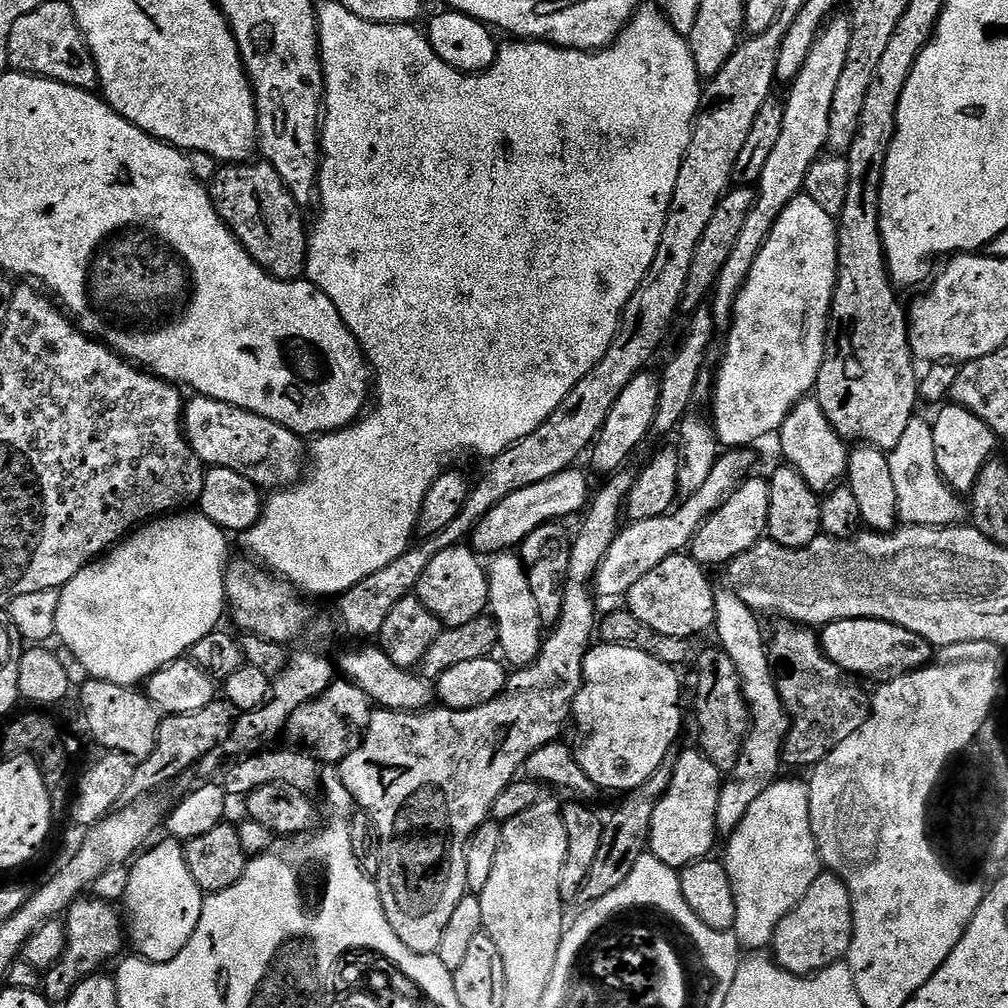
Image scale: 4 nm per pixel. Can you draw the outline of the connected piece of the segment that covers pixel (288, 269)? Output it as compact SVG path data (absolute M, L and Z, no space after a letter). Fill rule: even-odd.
M245 162L242 164L226 164L217 167L215 174L213 174L211 180L207 181L206 187L208 189L208 196L212 199L212 205L216 213L220 215L220 221L228 227L234 236L234 238L243 246L246 250L246 254L250 256L253 262L258 267L265 268L269 274L275 280L299 280L305 275L308 267L308 237L310 235L309 229L304 228L304 216L302 213L301 205L296 203L296 199L290 194L290 190L286 190L286 186L282 182L282 178L278 174L278 170L274 170L274 166L265 164L263 162Z

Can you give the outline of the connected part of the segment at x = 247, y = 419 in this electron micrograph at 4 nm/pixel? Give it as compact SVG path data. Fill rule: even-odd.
M193 395L184 405L184 437L194 450L200 463L213 468L234 470L234 474L242 474L242 478L250 478L258 489L279 490L290 488L300 483L306 472L306 444L301 437L278 422L270 422L270 418L262 418L250 410L242 410L238 406L230 406L226 402L218 402L214 398Z

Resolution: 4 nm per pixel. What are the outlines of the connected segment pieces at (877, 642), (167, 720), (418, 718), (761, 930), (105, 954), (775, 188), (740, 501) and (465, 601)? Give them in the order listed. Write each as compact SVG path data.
M836 620L823 625L819 637L825 654L845 673L869 676L875 682L887 682L907 672L917 672L919 668L927 668L934 659L934 646L926 642L926 638L914 634L914 630L881 620Z
M217 698L210 702L210 706L194 710L194 714L164 716L158 726L158 742L154 742L154 751L150 758L137 763L134 778L130 778L130 786L126 786L123 803L133 804L135 800L147 797L154 788L176 779L191 768L195 769L205 756L213 755L228 739L237 715L235 706L229 700Z
M623 468L611 475L607 482L600 490L591 497L590 503L586 508L584 521L580 524L580 529L577 530L576 536L571 537L571 548L569 550L569 570L567 580L564 583L564 602L562 604L561 616L558 618L555 627L547 633L546 639L541 643L539 653L535 661L527 666L521 667L520 672L513 671L508 677L508 686L503 692L498 693L490 702L486 702L477 708L470 710L458 710L457 708L446 708L443 706L433 706L424 709L423 712L395 712L389 708L380 708L373 711L366 731L364 733L364 741L357 743L353 747L352 752L348 757L338 765L340 773L340 782L346 786L346 790L352 795L355 807L369 815L377 828L378 838L380 839L380 865L378 872L374 877L376 889L382 898L382 906L386 910L386 919L390 922L390 926L394 926L394 934L398 934L398 938L402 938L402 942L406 942L406 946L410 946L410 950L414 950L419 956L432 956L439 953L440 943L442 942L442 934L446 930L446 925L450 922L450 917L454 914L454 909L457 908L458 902L462 902L462 898L468 892L468 883L466 882L466 850L468 844L472 840L472 835L479 830L485 822L487 822L492 814L494 806L494 798L498 798L498 794L502 794L502 790L506 790L506 786L510 786L512 781L521 775L522 769L525 767L527 760L535 751L541 750L548 743L554 743L561 739L560 731L564 728L564 723L573 719L572 707L578 698L580 688L584 684L584 659L588 653L590 645L594 640L594 633L598 628L598 615L596 616L597 597L593 591L593 576L599 568L599 564L606 558L607 551L610 550L611 543L614 542L617 535L622 529L622 513L625 511L625 500L629 496L630 490L633 488L635 473L629 471L628 468Z
M777 779L775 784L762 794L762 798L755 800L746 810L746 818L738 822L731 836L727 837L728 849L722 855L724 869L732 879L734 902L736 903L735 933L744 950L764 950L771 945L772 935L777 926L806 898L806 890L814 882L814 878L822 871L820 862L820 848L816 845L814 830L810 820L810 794L808 785L802 779L784 780Z
M77 898L66 913L66 950L53 968L42 976L42 992L53 1002L63 1002L87 976L99 973L103 964L115 961L121 955L120 947L126 944L126 932L122 927L122 916L107 900Z
M842 14L831 17L817 34L806 62L789 85L790 92L783 103L780 137L764 165L756 185L756 202L742 226L732 253L716 280L710 300L710 309L717 331L729 329L736 298L749 278L750 270L780 214L791 200L803 191L807 173L825 151L828 138L830 105L838 79L846 63L853 28Z
M767 486L746 487L736 488L706 518L690 545L692 559L705 566L711 566L711 564L726 566L734 558L749 552L758 541L765 539L770 518L770 490Z
M471 547L442 550L442 554L426 566L426 574L422 574L415 595L420 597L430 614L439 618L444 628L466 626L466 622L474 622L474 618L485 615L488 608L488 573L481 557Z

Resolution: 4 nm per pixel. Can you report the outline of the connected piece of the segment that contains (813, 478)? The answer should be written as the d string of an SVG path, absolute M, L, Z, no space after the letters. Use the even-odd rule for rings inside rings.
M808 396L791 409L779 428L779 438L785 461L801 474L815 493L827 493L847 475L849 447L835 432L817 399Z

